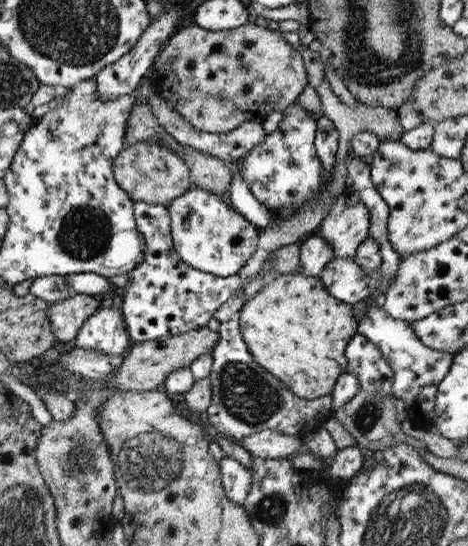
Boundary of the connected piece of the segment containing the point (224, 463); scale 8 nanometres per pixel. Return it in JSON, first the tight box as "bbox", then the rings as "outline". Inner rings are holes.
{"bbox":[218,455,252,504],"outline":[[[226,455],[218,462],[224,491],[233,502],[243,504],[252,487],[252,472],[232,456]]]}

